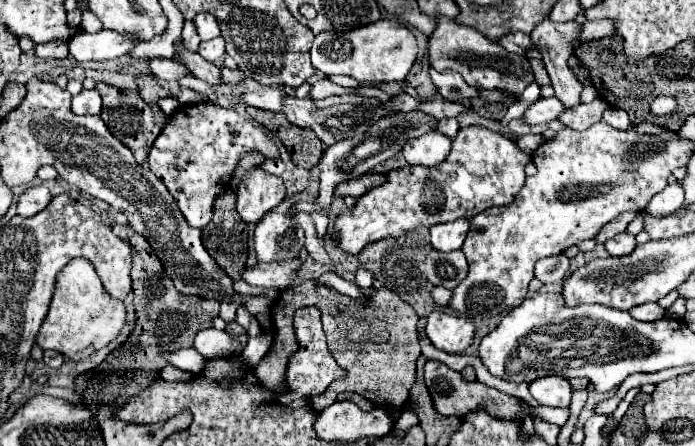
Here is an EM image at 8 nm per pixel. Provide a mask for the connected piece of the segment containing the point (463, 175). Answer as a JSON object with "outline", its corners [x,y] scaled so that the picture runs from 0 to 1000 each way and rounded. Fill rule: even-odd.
{"outline":[[[665,285],[650,339],[630,374],[578,374],[558,388],[558,406],[512,446],[506,473],[486,487],[481,536],[501,572],[515,572],[529,545],[553,531],[576,531],[601,504],[627,504],[656,491],[679,491],[711,460],[731,460],[754,419],[754,374],[763,352],[722,298],[699,285]]]}

